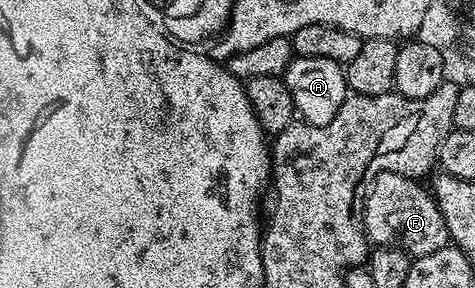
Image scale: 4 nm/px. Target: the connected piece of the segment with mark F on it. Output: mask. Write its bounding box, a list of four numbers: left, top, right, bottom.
[364,172,450,258]

